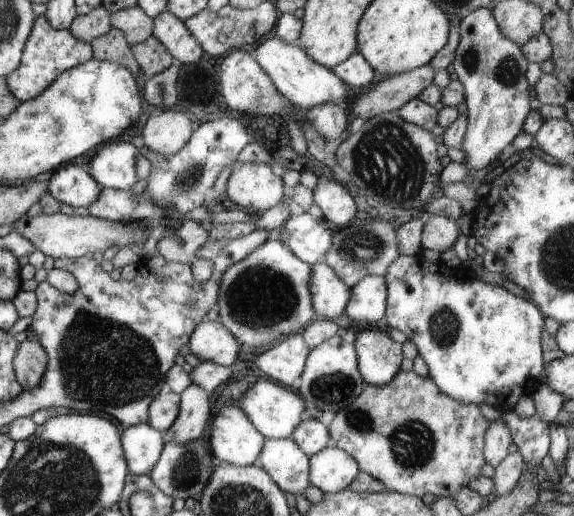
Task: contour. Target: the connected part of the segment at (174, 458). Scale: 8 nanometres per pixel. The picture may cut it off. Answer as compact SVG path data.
M207 436L198 438L197 441L180 445L179 443L165 443L158 464L150 470L149 476L155 486L159 487L171 498L186 500L189 497L199 498L205 485L209 482L212 470L216 464L214 456L207 444Z

